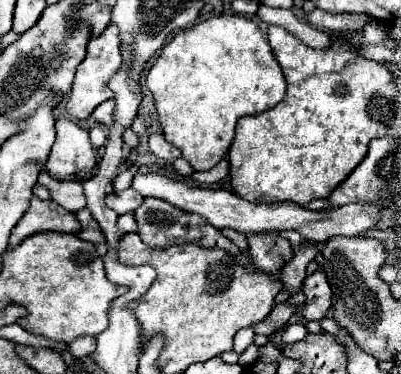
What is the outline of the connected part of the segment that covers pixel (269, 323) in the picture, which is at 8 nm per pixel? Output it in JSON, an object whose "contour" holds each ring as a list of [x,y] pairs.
{"contour":[[[286,302],[278,304],[270,312],[270,316],[266,316],[266,320],[262,320],[262,324],[254,324],[252,330],[254,330],[254,334],[272,334],[274,330],[286,326],[286,322],[288,322],[290,316],[292,316],[292,308]]]}

